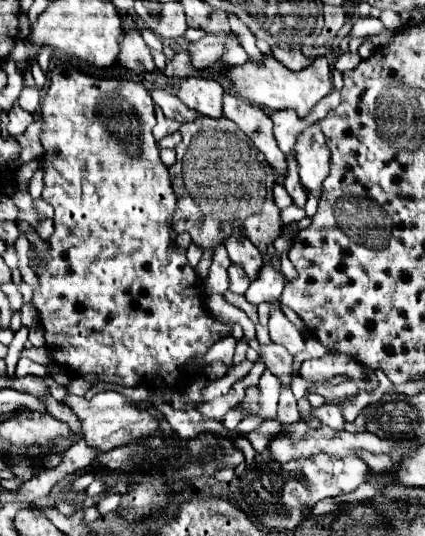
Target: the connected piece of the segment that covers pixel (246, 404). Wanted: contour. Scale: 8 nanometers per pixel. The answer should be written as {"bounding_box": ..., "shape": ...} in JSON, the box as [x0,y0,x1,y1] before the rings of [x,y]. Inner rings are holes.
{"bounding_box":[234,387,260,415],"shape":[[[258,387],[246,389],[244,399],[242,399],[234,409],[246,411],[248,415],[258,415],[258,411],[260,411],[260,389],[258,389]]]}

